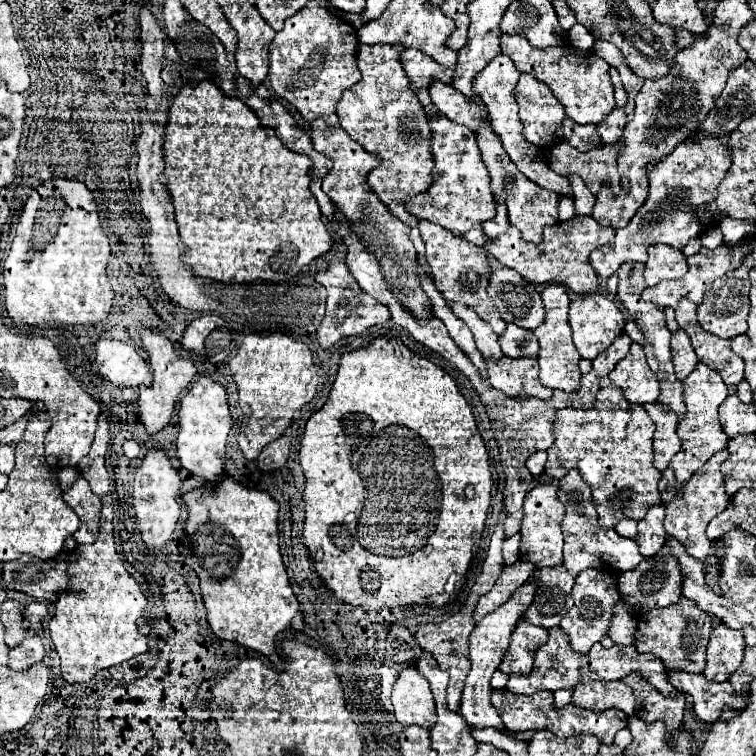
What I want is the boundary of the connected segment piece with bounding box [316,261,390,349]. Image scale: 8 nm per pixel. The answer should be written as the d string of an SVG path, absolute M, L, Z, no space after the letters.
M340 261L330 263L326 271L316 273L316 281L328 291L326 315L322 319L318 333L316 333L322 349L330 349L330 347L334 347L334 343L338 343L344 337L360 335L362 331L366 331L374 325L384 325L390 321L388 307L358 287L358 281L350 275L350 271L346 271L344 263L340 263Z

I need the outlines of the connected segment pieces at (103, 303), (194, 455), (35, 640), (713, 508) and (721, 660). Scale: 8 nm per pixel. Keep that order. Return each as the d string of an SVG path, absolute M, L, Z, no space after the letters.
M52 179L34 189L22 209L12 249L4 267L6 309L18 325L60 327L98 325L112 309L114 291L108 283L108 237L100 227L92 193L80 181Z
M200 377L182 399L178 419L180 429L176 439L176 457L180 459L180 465L192 475L202 477L206 483L216 483L224 471L226 461L224 449L232 427L226 389L220 383L212 381L210 377Z
M38 635L26 637L18 647L10 649L10 669L14 671L26 671L36 663L42 663L44 659L44 645Z
M718 451L714 453L708 463L704 467L700 467L684 485L682 485L682 495L680 497L674 497L672 501L666 503L666 519L664 519L664 527L666 527L666 533L674 539L678 539L686 551L704 561L712 549L712 541L706 537L706 527L708 523L726 509L730 497L726 495L726 489L724 489L724 477L720 473L720 465L728 459L728 451Z
M724 623L714 627L708 643L708 663L704 677L716 683L724 683L732 671L736 671L742 663L744 653L744 635L742 631L730 629Z

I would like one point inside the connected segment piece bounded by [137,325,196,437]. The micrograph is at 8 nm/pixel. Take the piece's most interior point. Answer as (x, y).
(172, 374)

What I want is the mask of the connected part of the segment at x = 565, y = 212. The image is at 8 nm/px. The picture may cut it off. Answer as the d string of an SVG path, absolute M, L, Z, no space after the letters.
M560 197L558 209L560 209L560 221L568 221L568 219L574 217L574 201L572 201L572 199Z

